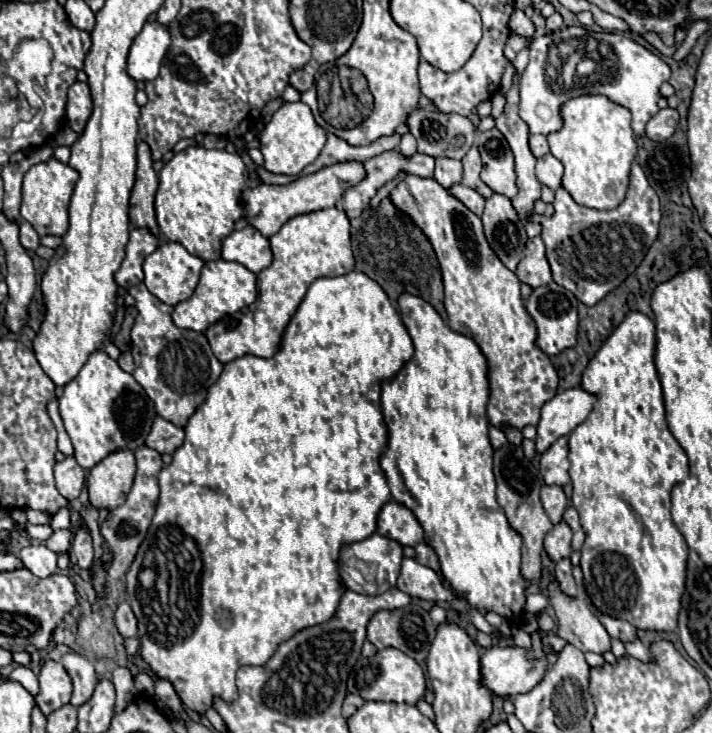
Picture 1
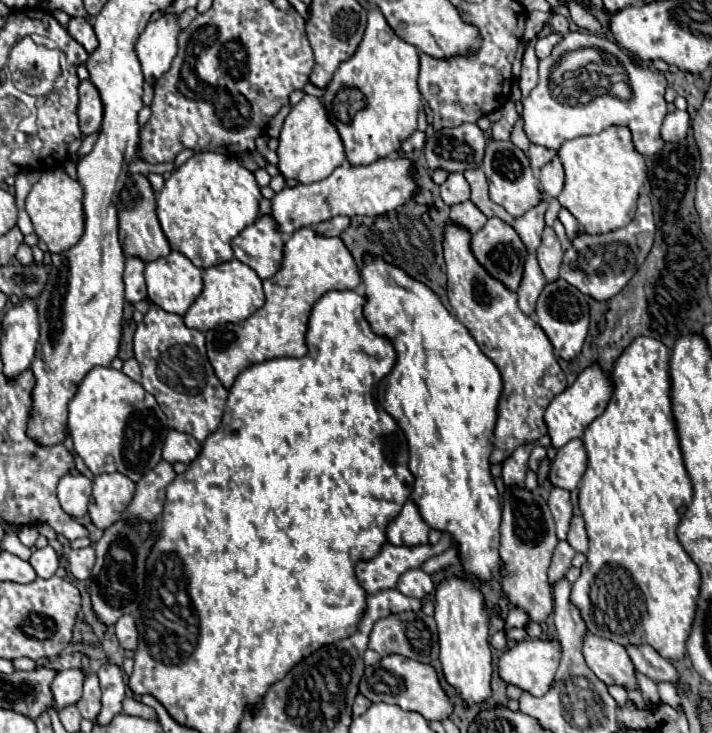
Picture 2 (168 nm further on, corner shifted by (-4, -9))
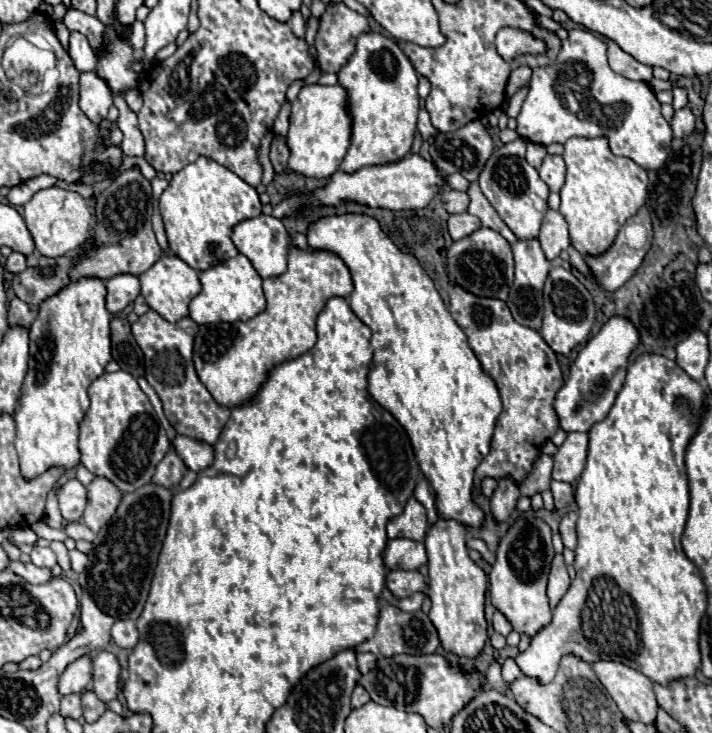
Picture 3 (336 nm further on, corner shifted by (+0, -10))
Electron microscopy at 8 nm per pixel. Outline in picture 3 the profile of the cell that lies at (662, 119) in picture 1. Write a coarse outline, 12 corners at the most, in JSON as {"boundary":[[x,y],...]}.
{"boundary":[[689,108],[673,114],[669,124],[675,138],[687,138],[695,128]]}

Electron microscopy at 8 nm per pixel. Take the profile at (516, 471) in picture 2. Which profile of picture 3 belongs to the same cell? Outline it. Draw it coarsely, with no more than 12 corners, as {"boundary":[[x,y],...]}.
{"boundary":[[499,478],[491,498],[495,520],[503,522],[515,510],[519,484]]}

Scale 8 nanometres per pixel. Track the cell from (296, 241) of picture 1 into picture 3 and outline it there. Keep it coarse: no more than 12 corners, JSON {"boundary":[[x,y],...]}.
{"boundary":[[289,244],[263,280],[267,308],[207,324],[195,370],[223,406],[253,398],[271,366],[315,346],[315,318],[349,298],[347,264]]}

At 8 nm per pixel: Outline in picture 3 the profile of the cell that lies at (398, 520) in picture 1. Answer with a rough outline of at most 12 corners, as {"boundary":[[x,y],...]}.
{"boundary":[[411,496],[403,514],[389,520],[391,540],[423,542],[427,514]]}

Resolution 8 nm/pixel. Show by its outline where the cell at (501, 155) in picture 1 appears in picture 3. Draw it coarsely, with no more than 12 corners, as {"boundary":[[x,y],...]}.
{"boundary":[[523,138],[495,148],[481,192],[523,240],[539,236],[547,184]]}

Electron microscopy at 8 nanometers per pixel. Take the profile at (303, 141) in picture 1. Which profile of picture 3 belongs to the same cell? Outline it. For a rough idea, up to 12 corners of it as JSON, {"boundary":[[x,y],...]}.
{"boundary":[[303,86],[291,104],[289,170],[329,178],[351,138],[347,94]]}

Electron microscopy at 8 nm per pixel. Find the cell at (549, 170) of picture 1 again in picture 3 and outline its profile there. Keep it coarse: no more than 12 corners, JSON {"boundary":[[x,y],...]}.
{"boundary":[[545,156],[539,168],[541,180],[551,192],[565,182],[561,156]]}

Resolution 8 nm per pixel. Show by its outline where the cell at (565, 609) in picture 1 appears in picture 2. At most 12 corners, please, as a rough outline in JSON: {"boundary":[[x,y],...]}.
{"boundary":[[587,633],[583,655],[605,685],[639,689],[625,647]]}

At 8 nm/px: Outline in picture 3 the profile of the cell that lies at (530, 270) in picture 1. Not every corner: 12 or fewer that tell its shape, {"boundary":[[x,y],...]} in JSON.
{"boundary":[[547,210],[539,242],[547,260],[569,246],[567,222]]}

